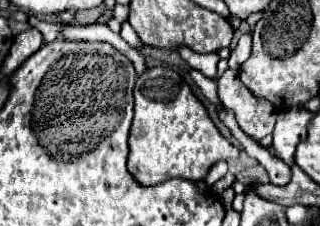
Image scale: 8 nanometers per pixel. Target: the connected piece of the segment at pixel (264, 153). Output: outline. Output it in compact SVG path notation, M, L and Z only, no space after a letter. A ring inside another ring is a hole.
M224 109L224 111L220 111L218 115L220 115L222 123L232 131L232 135L240 141L240 145L246 149L246 153L248 153L250 157L258 159L258 163L268 171L268 177L270 177L270 183L272 183L272 185L286 185L286 183L290 181L290 167L288 167L282 159L270 155L268 149L260 147L260 145L258 145L254 139L250 139L244 131L240 131L240 127L236 125L236 119L234 119L234 115L230 115L230 111Z

